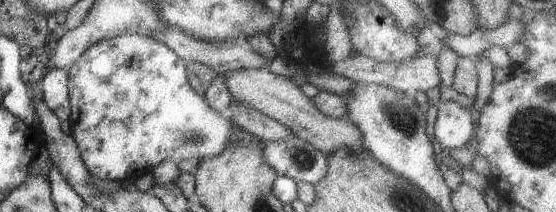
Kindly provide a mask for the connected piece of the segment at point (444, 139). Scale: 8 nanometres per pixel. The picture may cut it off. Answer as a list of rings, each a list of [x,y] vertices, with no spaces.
[[[441,102],[438,106],[438,114],[434,125],[436,140],[443,148],[447,147],[449,150],[459,149],[463,147],[467,141],[474,141],[475,125],[473,125],[473,119],[471,117],[471,112],[463,108],[458,102]]]

